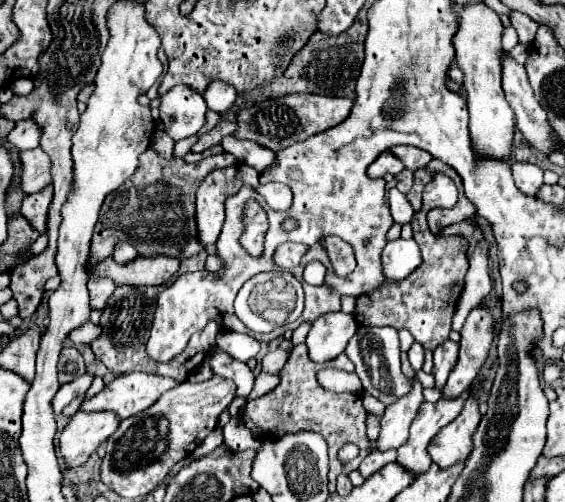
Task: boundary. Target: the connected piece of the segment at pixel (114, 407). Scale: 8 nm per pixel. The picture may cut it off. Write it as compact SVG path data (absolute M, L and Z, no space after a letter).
M142 372L124 374L124 376L118 376L110 386L104 386L104 390L98 392L94 398L84 400L80 410L84 412L112 410L120 418L128 418L144 412L176 384L178 384L176 380L164 378L164 376L152 376Z

